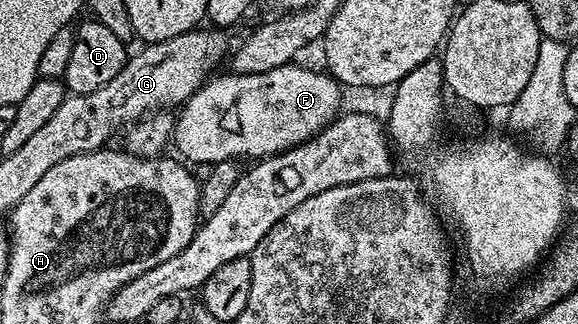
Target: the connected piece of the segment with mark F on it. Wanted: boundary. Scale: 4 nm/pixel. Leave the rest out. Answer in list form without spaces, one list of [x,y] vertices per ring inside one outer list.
[[[292,64],[273,68],[260,74],[227,74],[212,77],[203,83],[188,102],[183,103],[173,122],[173,146],[176,146],[188,163],[230,162],[232,160],[262,160],[272,158],[275,154],[300,146],[303,142],[316,138],[327,126],[340,117],[339,105],[343,102],[344,91],[340,83],[324,71],[309,71],[304,67]]]

